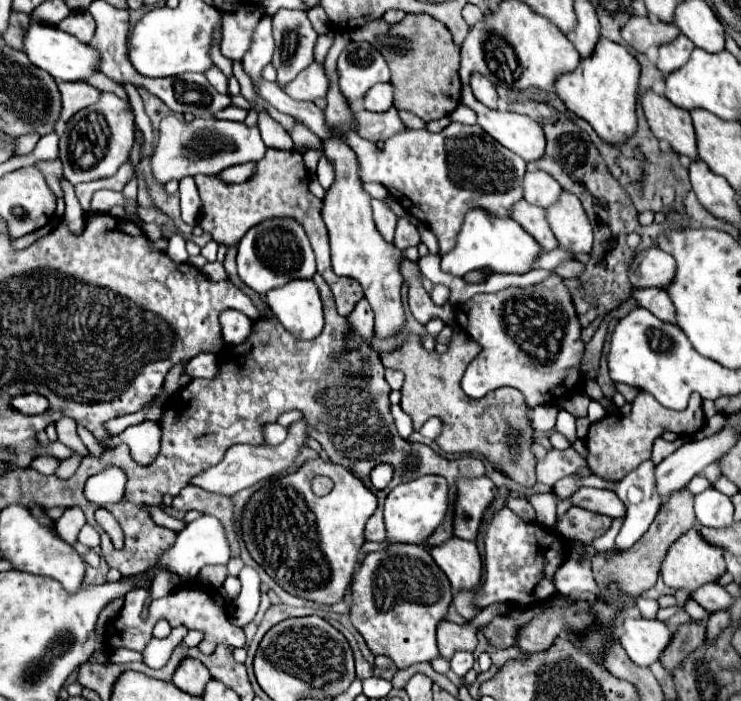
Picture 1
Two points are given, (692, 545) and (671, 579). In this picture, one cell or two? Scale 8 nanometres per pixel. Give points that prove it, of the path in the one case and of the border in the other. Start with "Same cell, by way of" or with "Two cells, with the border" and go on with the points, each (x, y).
Same cell, by way of (683, 564)

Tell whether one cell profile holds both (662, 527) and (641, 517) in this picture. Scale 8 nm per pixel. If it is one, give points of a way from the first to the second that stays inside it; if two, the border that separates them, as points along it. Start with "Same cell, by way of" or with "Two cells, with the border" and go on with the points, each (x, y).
Two cells, with the border (614, 548), (615, 550), (629, 550), (630, 547), (633, 547), (634, 543), (637, 543), (638, 539), (641, 539), (642, 535), (646, 534), (663, 502)

